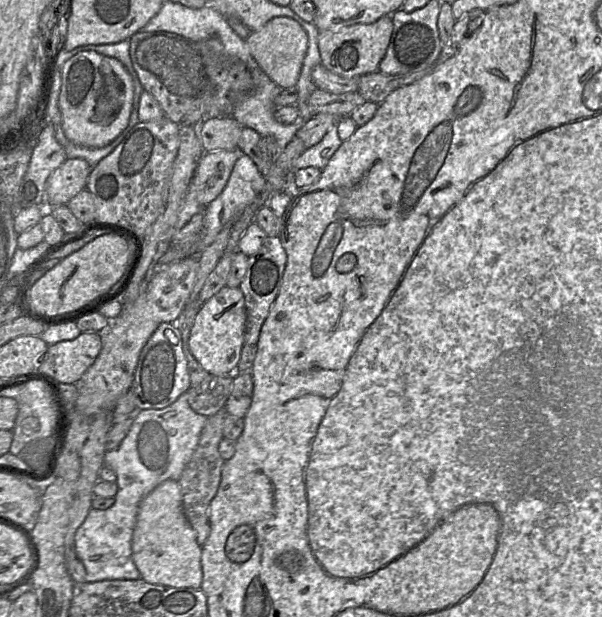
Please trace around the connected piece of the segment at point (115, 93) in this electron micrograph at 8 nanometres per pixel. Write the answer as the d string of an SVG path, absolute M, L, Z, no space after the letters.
M81 51L62 68L59 108L65 136L74 144L101 148L110 144L128 125L133 106L132 76L116 58Z

